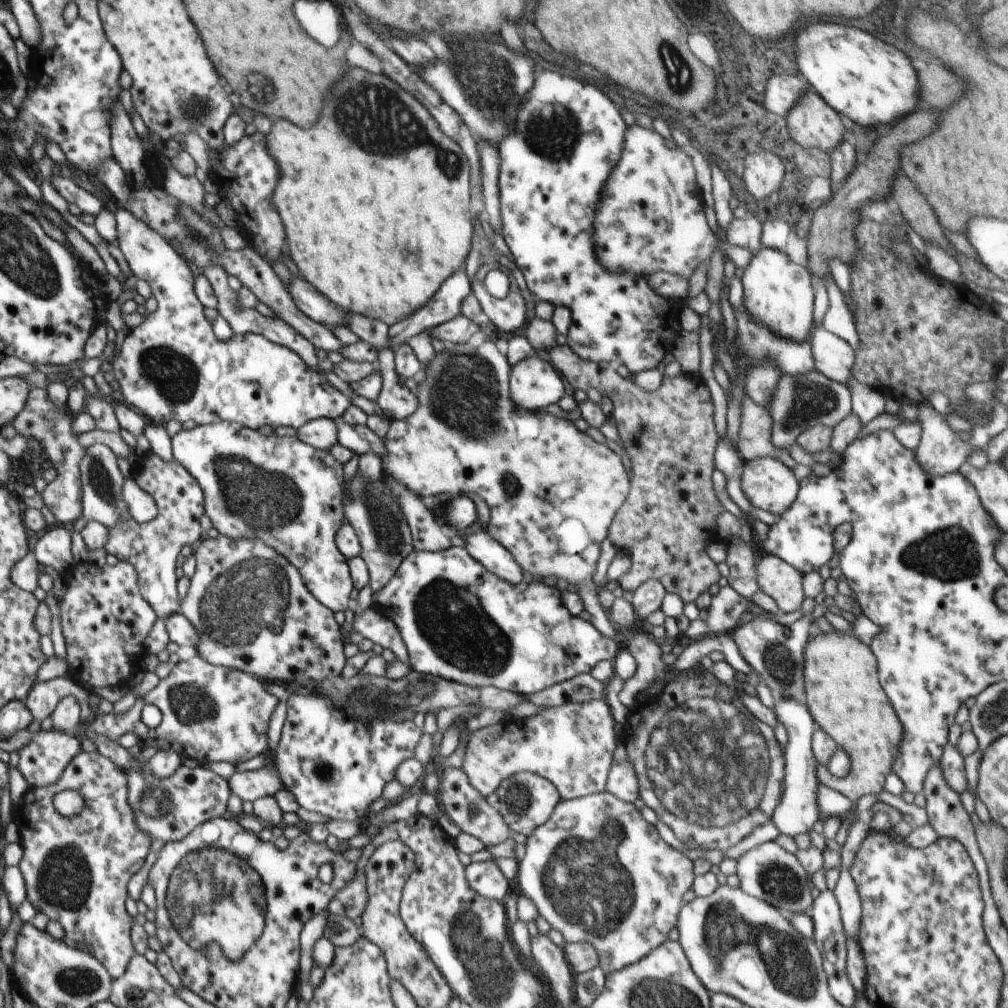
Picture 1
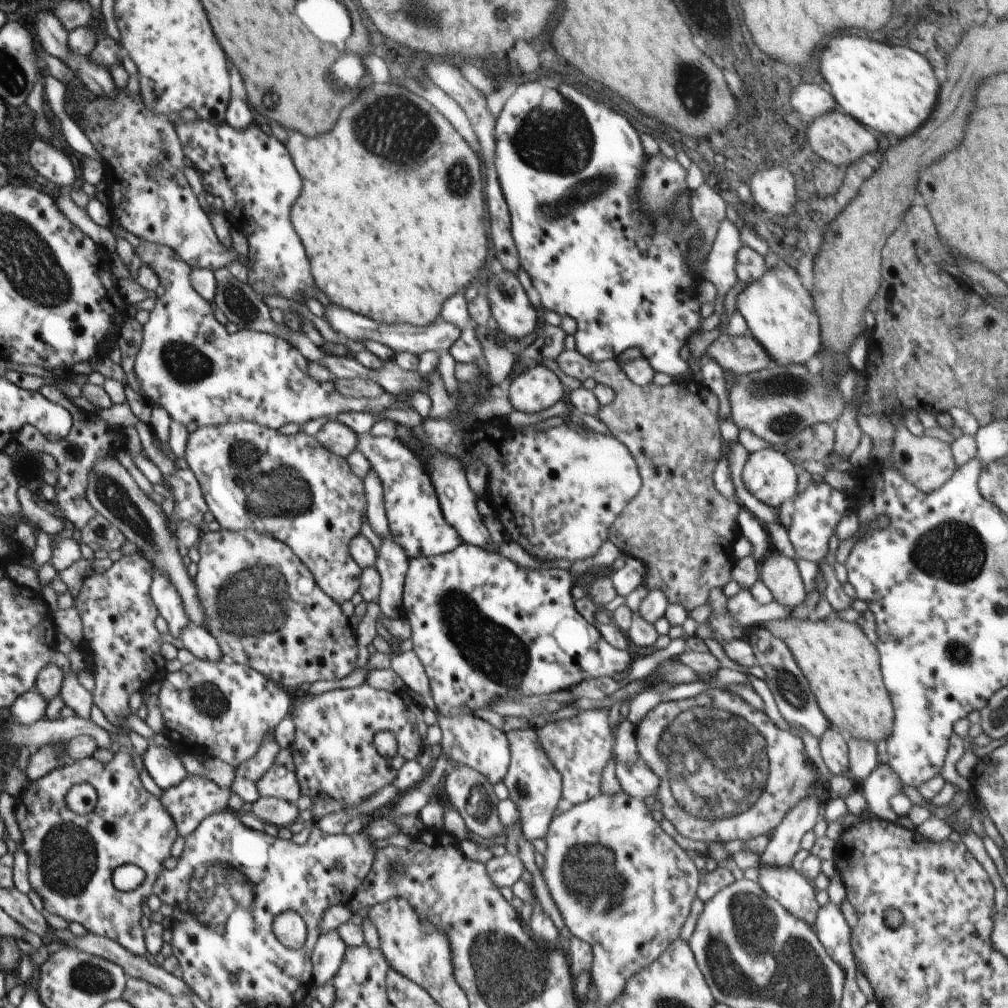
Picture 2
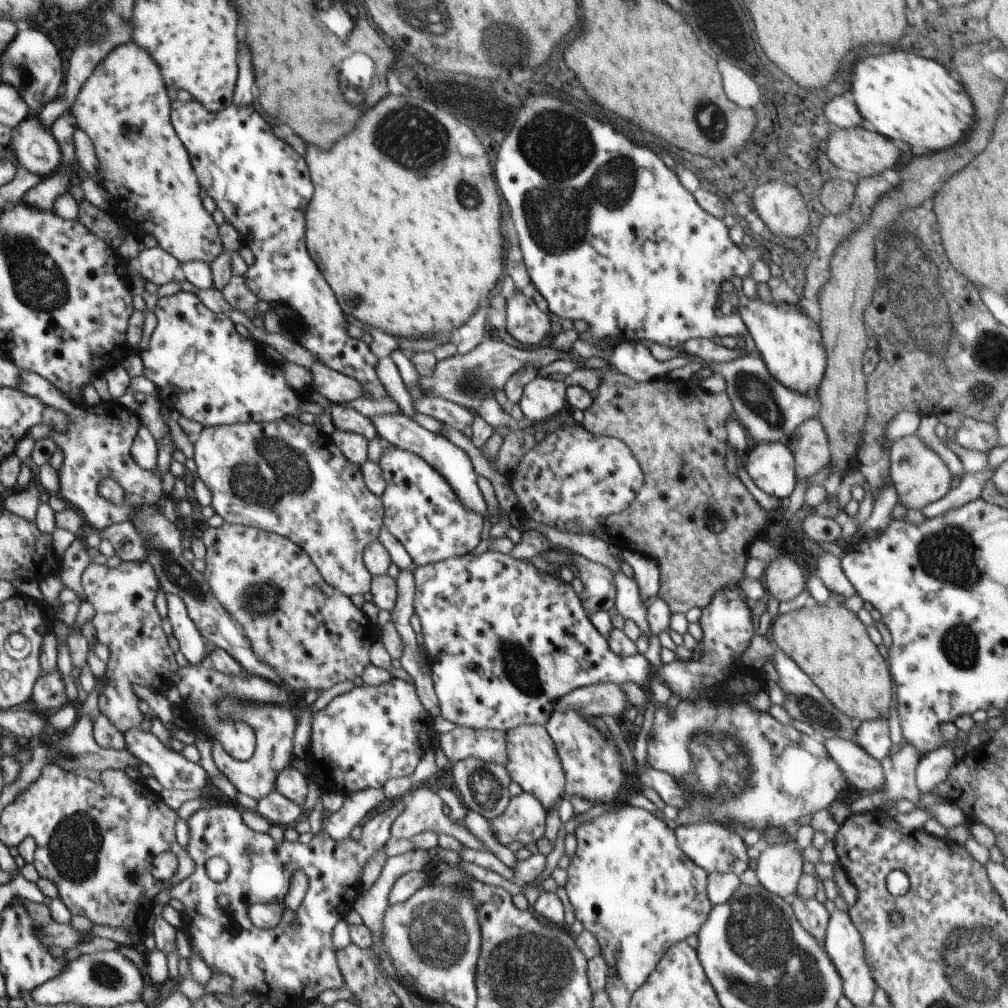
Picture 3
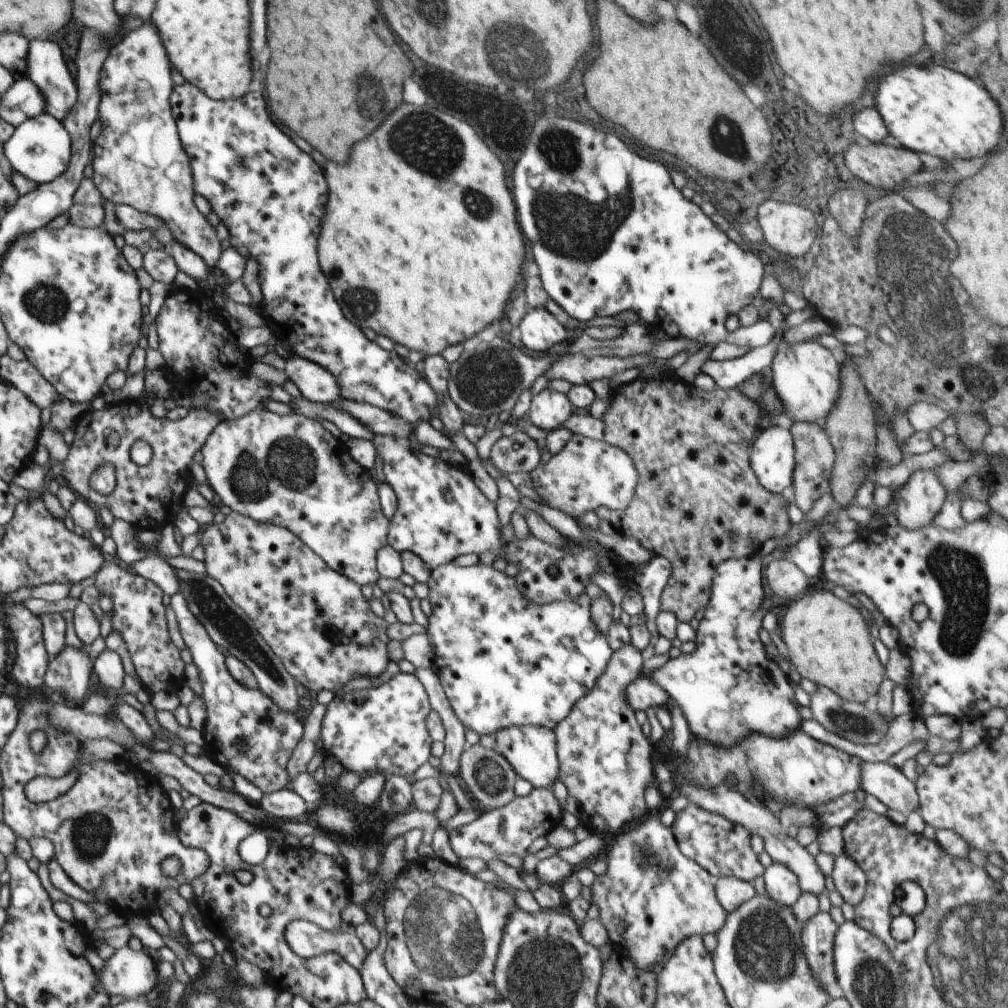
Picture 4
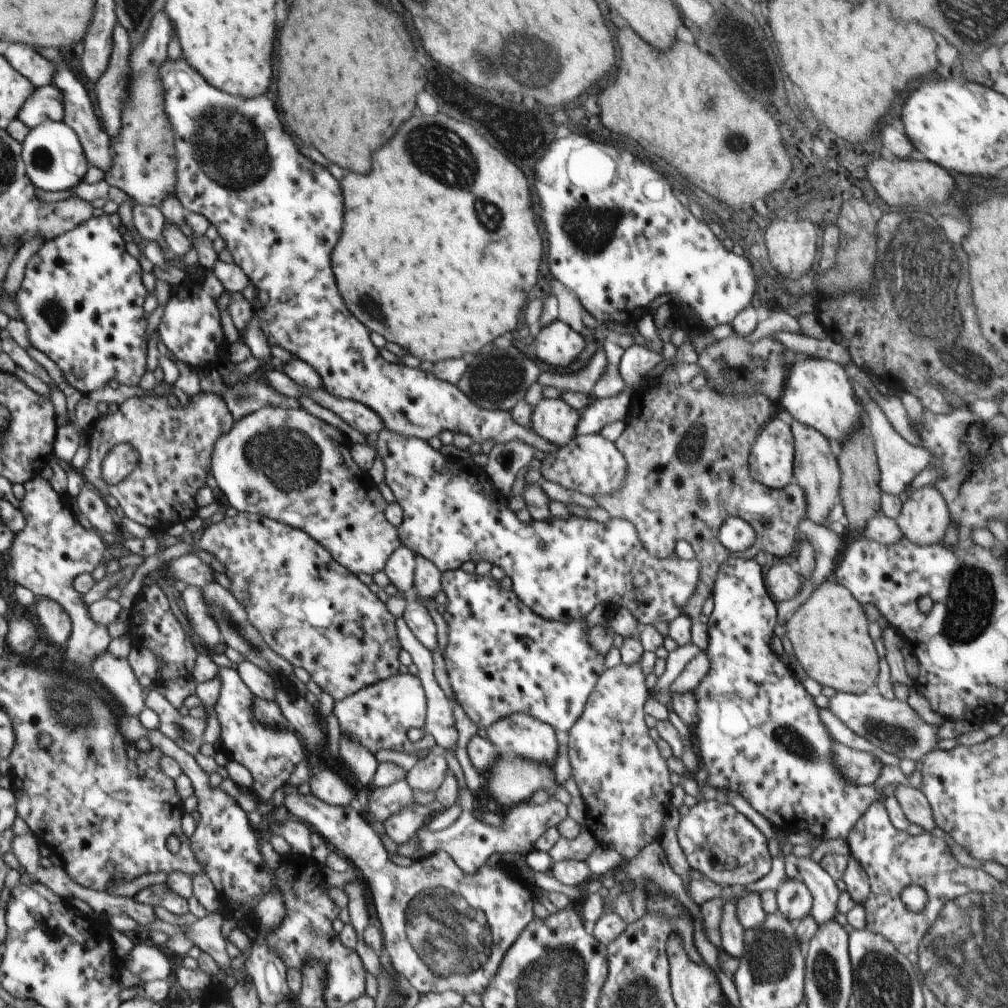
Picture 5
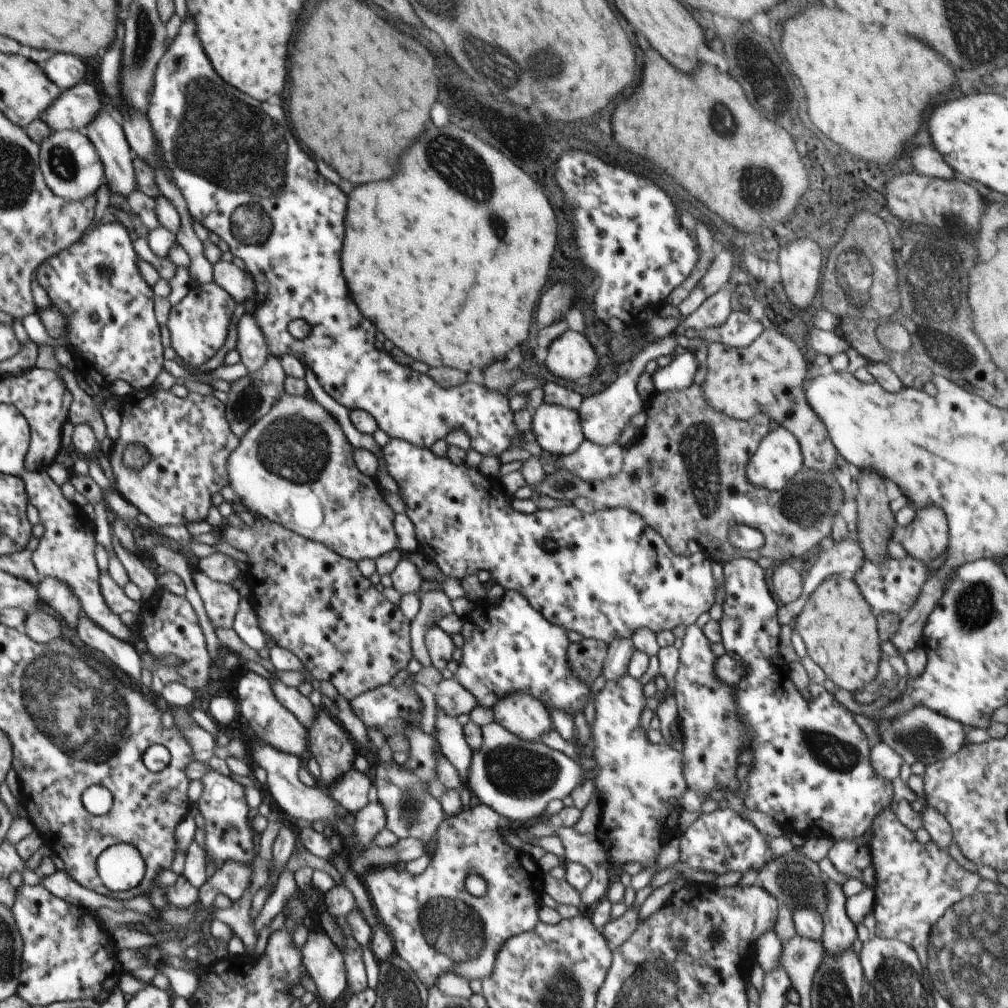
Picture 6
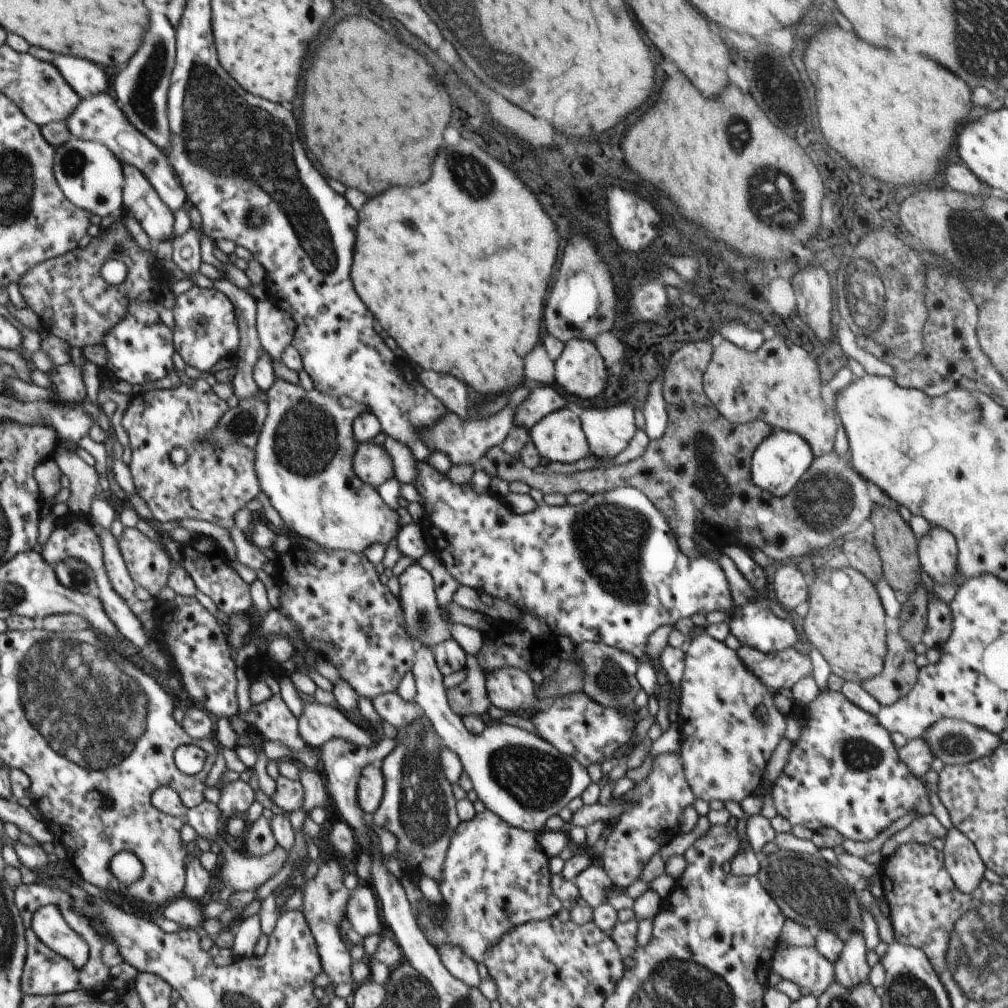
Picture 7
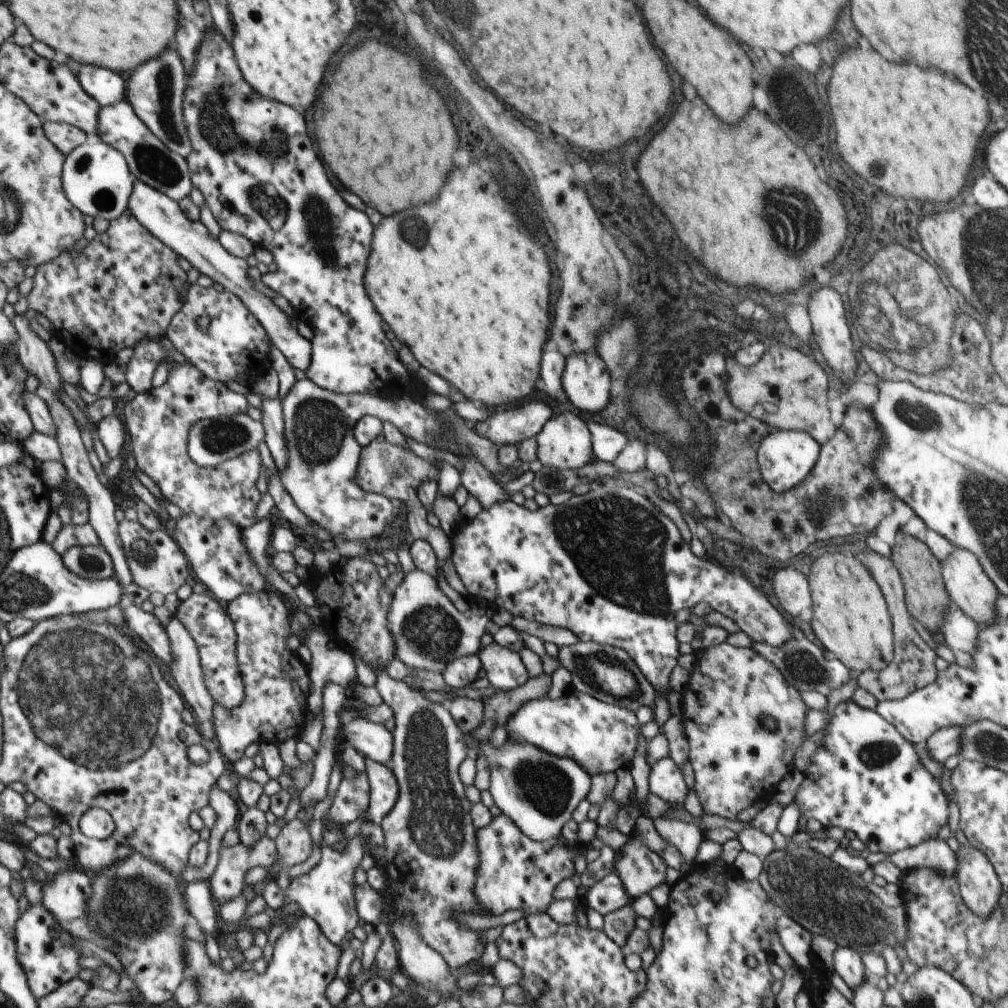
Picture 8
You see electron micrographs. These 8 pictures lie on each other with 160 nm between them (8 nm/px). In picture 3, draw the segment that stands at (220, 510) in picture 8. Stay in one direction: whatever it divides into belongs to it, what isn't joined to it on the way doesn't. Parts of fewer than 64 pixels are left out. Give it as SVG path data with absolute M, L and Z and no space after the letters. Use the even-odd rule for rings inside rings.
M20 370L20 378L17 388L21 391L25 391L26 394L38 397L46 405L54 407L68 416L67 422L69 425L65 428L65 431L51 430L50 425L42 425L31 430L30 436L34 438L35 442L40 439L51 438L56 446L62 448L64 452L64 461L59 469L58 494L68 502L69 506L72 506L74 510L80 514L86 524L88 523L88 526L102 531L113 524L130 521L135 517L139 509L150 507L151 505L158 506L158 502L163 494L169 496L169 489L171 488L169 470L170 463L174 460L171 457L171 454L174 454L174 451L177 450L169 432L164 434L164 437L158 440L159 450L157 470L142 470L142 468L136 464L136 461L132 456L128 456L128 452L130 452L130 444L132 444L132 440L136 438L136 432L138 432L138 428L140 428L140 420L138 420L138 416L136 416L136 413L132 412L130 409L128 409L128 412L130 412L130 418L128 418L128 420L130 420L130 422L128 422L128 432L126 432L124 422L118 420L118 418L114 418L110 412L106 412L104 409L106 408L106 402L104 402L104 407L94 406L91 408L102 409L104 416L96 416L96 414L84 412L82 408L76 408L76 404L72 402L58 387L55 387L51 382L48 382L48 380L32 371ZM105 478L116 480L125 492L122 502L119 502L119 504L113 503L100 495L100 482L104 481Z

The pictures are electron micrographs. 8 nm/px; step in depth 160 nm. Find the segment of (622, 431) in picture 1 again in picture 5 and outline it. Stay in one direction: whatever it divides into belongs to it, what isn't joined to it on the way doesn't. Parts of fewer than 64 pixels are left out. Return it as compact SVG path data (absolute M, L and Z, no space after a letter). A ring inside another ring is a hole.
M660 382L656 385L658 385L658 388L654 388L656 392L668 392L678 396L686 412L674 414L674 432L672 432L672 422L666 420L662 422L662 416L654 418L654 414L636 414L637 394L634 392L631 396L631 411L626 418L626 428L614 442L627 462L624 486L620 491L614 491L612 494L596 495L595 501L612 517L622 517L633 522L643 545L655 557L665 559L674 556L673 551L678 540L686 540L693 545L697 561L701 564L701 576L695 593L683 609L683 614L696 621L704 601L711 596L716 575L728 557L741 556L743 559L753 559L758 552L766 552L783 560L789 560L794 544L801 539L799 523L802 518L807 517L807 500L805 490L798 482L790 482L784 488L773 490L754 480L750 474L749 456L752 445L760 430L774 416L774 404L767 396L720 394L708 384L699 390L695 390L690 383L676 388L664 388ZM733 516L742 516L746 520L752 518L754 520L752 528L756 531L756 542L753 546L737 554L728 550L718 538L721 524L728 517Z

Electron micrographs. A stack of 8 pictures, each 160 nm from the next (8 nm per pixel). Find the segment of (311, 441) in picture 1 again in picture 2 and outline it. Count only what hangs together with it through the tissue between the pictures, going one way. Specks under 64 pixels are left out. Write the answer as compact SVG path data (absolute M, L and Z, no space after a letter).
M337 419L328 420L315 437L322 446L344 458L357 450L359 441L359 435Z

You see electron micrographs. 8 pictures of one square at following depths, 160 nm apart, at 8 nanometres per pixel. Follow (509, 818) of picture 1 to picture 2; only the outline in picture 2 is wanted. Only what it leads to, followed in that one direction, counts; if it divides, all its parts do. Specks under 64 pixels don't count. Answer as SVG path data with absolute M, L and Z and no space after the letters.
M533 726L507 732L511 761L502 782L507 786L509 799L521 810L521 821L526 839L545 838L551 820L561 815L557 808L562 797L563 780L560 771L548 758L547 752L539 743L537 729Z

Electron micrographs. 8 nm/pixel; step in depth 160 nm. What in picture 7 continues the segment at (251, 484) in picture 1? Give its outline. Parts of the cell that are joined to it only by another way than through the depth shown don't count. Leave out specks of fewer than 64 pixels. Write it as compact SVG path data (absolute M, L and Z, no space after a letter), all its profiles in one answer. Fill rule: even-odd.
M257 300L257 333L274 362L281 362L283 350L293 341L296 327L291 314L270 301ZM276 378L267 390L266 400L267 417L254 448L260 495L268 497L290 528L325 549L360 554L371 544L388 544L399 532L398 514L382 500L377 488L363 483L353 469L353 456L359 445L353 435L353 422L362 413L372 413L370 407L349 396L339 398L315 388L305 390L300 383L290 383L280 378Z

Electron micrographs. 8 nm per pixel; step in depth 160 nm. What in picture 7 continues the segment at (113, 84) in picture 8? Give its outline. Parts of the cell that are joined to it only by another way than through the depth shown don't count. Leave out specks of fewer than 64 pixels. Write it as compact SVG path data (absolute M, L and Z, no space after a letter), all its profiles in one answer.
M56 54L52 63L82 99L106 93L110 86L104 68L89 60L74 55Z

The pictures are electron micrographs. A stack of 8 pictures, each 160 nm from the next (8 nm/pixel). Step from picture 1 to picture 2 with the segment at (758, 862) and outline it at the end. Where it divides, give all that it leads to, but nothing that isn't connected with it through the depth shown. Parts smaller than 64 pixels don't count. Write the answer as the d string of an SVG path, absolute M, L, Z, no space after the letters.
M762 865L757 883L766 894L776 899L790 914L813 927L820 906L816 901L816 888L792 866Z

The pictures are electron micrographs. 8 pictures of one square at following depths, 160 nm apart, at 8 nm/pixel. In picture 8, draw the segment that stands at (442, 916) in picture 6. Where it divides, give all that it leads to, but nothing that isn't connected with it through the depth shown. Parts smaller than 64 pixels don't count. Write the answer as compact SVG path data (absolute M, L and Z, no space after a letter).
M498 815L484 828L477 829L477 845L481 865L477 870L474 894L485 906L485 914L502 914L510 909L523 910L528 915L544 913L555 899L553 894L559 882L574 876L575 861L578 854L582 854L581 845L569 844L564 838L550 841L535 841L528 838L506 815Z

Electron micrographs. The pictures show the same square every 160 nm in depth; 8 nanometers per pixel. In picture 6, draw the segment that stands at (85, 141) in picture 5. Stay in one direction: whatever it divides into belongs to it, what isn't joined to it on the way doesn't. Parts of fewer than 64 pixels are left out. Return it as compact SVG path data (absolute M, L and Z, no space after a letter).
M103 108L83 130L96 147L103 162L105 182L111 193L128 197L138 191L133 165L135 154L125 137L122 125Z

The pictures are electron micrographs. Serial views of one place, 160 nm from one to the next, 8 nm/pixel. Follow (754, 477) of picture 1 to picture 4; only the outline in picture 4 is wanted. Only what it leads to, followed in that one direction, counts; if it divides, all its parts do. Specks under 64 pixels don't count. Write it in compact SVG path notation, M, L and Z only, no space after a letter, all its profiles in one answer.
M773 424L758 434L750 448L749 464L758 483L768 492L790 493L796 464L789 430Z

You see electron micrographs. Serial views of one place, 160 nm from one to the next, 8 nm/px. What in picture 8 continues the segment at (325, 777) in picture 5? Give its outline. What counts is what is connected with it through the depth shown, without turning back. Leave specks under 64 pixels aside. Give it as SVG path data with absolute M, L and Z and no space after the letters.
M364 758L365 771L371 786L370 802L364 817L359 817L343 827L347 843L361 833L361 827L365 823L380 825L384 817L394 808L399 796L399 784L394 771L371 758Z

